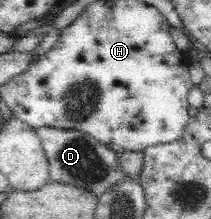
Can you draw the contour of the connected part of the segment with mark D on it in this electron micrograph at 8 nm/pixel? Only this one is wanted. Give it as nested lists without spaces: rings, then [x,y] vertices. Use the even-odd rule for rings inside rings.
[[[40,127],[36,130],[49,159],[51,182],[77,186],[100,198],[105,192],[113,190],[115,184],[127,180],[127,174],[117,161],[118,153],[96,140],[91,134],[67,128]]]

